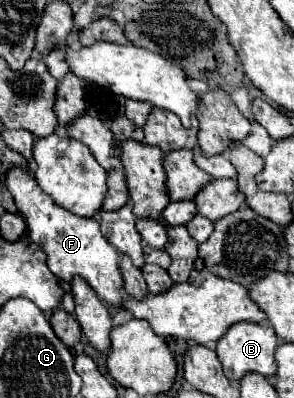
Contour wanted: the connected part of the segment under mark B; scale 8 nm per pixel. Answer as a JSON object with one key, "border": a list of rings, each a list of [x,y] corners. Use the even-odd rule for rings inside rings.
{"border":[[[237,322],[217,340],[217,356],[223,364],[223,372],[227,374],[231,382],[241,380],[247,372],[273,376],[275,374],[275,360],[273,360],[275,348],[277,348],[277,336],[273,328],[267,324],[253,324],[253,322]]]}

